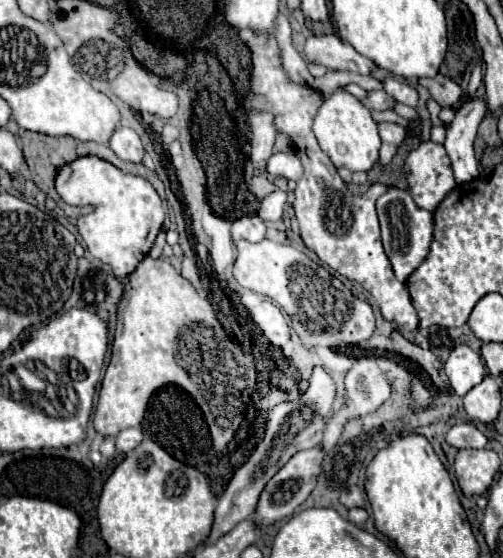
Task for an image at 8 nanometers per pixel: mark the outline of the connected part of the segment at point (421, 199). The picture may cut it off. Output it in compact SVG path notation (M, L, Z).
M423 141L407 155L403 177L415 205L425 211L435 211L443 197L457 185L451 177L451 163L443 145L433 141Z

